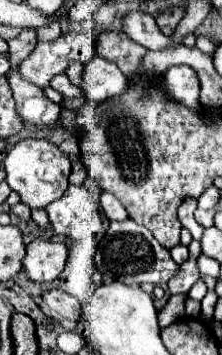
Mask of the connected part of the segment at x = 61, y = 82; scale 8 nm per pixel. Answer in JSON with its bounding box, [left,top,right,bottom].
[51,74,83,98]

